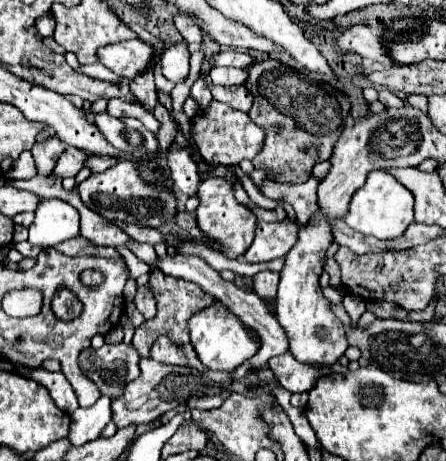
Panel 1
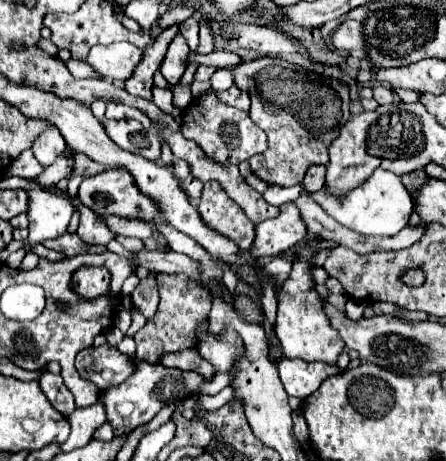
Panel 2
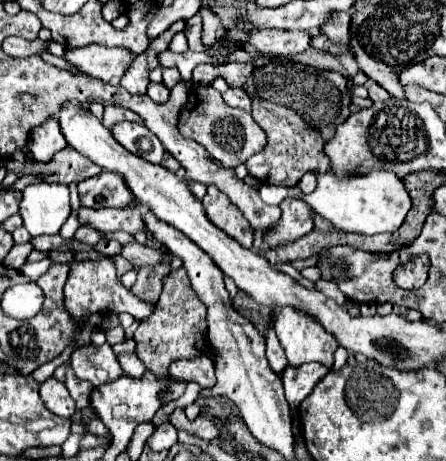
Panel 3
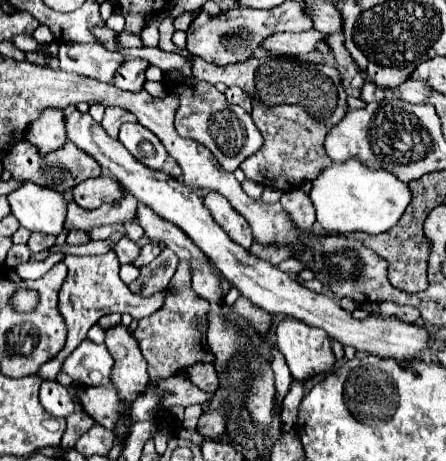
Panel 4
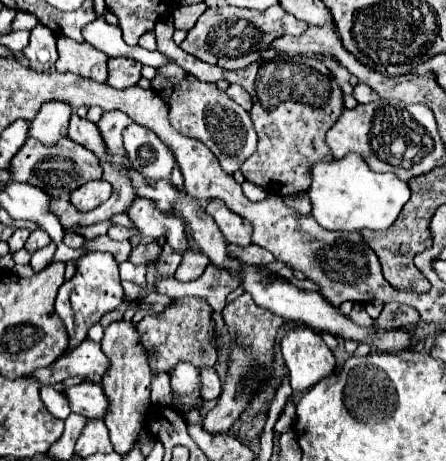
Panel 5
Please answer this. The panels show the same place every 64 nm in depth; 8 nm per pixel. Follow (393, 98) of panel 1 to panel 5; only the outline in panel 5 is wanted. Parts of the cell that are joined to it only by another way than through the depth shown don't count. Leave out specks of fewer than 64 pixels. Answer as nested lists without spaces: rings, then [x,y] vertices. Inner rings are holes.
[[[358,82],[358,84],[354,86],[354,92],[352,92],[352,96],[354,96],[354,98],[360,102],[360,104],[366,104],[366,102],[378,100],[376,92],[372,92],[372,88],[370,88],[370,86],[366,86],[366,84],[362,84],[362,82]]]

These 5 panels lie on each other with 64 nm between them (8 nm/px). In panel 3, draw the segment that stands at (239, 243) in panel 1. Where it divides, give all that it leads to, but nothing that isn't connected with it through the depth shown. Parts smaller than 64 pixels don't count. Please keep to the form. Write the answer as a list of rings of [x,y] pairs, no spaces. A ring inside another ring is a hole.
[[[208,188],[202,204],[212,224],[216,224],[220,230],[224,230],[230,238],[240,242],[244,248],[252,248],[254,232],[248,220],[244,220],[242,212],[228,200],[228,196],[224,196],[218,188]]]

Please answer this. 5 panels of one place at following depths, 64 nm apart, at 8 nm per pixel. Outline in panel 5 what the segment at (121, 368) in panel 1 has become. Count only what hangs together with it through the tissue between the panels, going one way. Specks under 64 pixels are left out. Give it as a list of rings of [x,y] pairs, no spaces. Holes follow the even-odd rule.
[[[86,338],[84,344],[76,346],[72,352],[64,354],[52,366],[38,368],[32,374],[26,374],[24,378],[34,378],[42,386],[64,382],[70,376],[78,376],[82,380],[98,384],[100,376],[104,374],[104,368],[108,368],[108,358],[100,350],[100,344]]]

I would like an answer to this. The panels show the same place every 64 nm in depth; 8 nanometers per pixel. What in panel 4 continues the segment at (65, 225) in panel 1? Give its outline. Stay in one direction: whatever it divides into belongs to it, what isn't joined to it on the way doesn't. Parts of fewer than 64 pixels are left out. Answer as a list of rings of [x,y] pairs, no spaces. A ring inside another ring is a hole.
[[[24,182],[20,188],[8,194],[8,204],[12,216],[16,216],[18,222],[32,232],[58,236],[64,228],[66,198],[60,192]]]

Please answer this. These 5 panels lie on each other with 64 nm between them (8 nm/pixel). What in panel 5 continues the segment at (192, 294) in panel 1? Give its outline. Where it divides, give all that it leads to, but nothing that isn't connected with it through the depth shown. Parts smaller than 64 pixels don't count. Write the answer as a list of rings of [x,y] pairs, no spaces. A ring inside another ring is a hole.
[[[190,244],[190,248],[184,252],[182,256],[182,262],[176,270],[176,278],[178,280],[196,280],[198,276],[202,276],[202,272],[206,270],[206,266],[210,264],[210,258],[194,244]],[[180,298],[172,304],[172,308],[166,308],[158,318],[144,318],[138,324],[138,332],[142,336],[142,344],[146,348],[156,348],[156,360],[150,360],[150,368],[154,374],[168,372],[172,364],[178,364],[180,360],[188,360],[196,368],[212,368],[216,362],[216,348],[212,348],[210,342],[210,314],[212,308],[204,304],[200,298]]]

